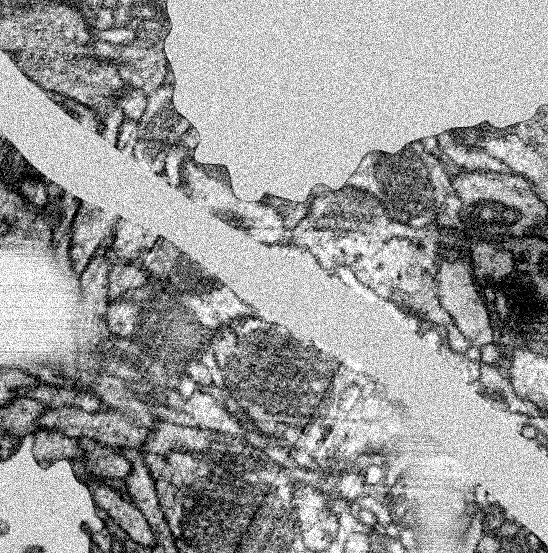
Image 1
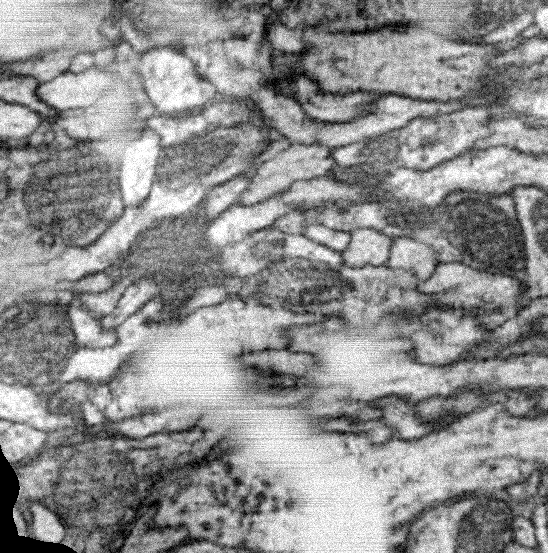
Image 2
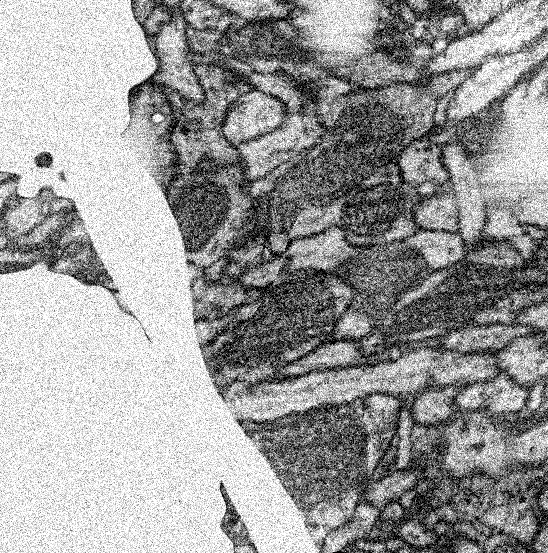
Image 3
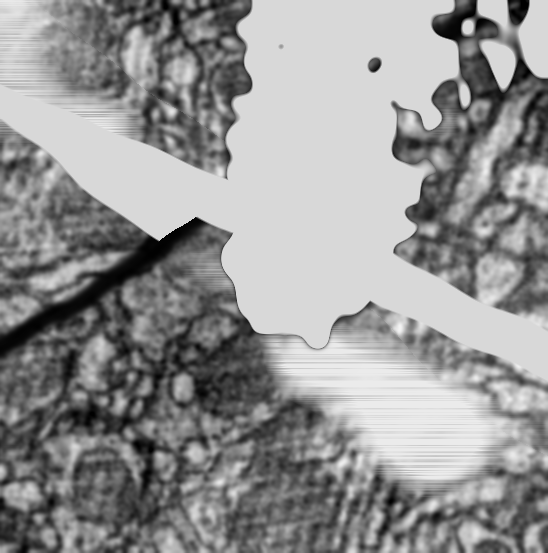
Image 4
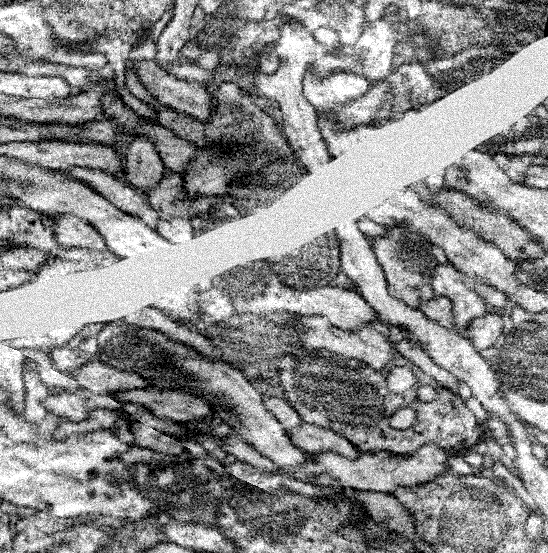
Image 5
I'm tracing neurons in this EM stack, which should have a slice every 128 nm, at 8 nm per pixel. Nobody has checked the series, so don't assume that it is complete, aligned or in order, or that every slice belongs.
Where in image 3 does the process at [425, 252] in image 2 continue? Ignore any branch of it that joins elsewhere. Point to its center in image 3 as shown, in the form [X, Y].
[543, 209]

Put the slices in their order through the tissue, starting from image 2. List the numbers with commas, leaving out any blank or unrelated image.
2, 5, 3, 1, 4

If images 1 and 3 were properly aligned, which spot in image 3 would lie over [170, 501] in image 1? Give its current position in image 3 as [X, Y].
[384, 443]

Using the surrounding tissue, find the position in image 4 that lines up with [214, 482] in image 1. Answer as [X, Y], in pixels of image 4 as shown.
[307, 469]

